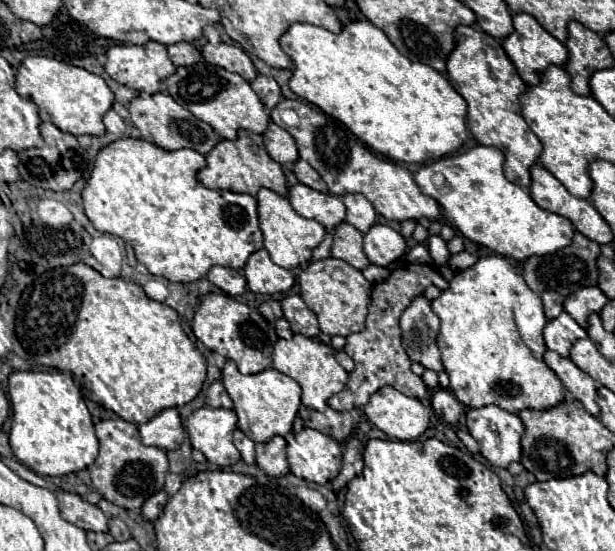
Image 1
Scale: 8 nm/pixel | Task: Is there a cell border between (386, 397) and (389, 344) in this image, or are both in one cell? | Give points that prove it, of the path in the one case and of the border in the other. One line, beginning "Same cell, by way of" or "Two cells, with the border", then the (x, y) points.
Two cells, with the border (362, 409), (369, 401), (371, 394), (380, 390), (383, 386), (392, 386), (401, 394), (417, 398), (417, 400), (421, 401)

